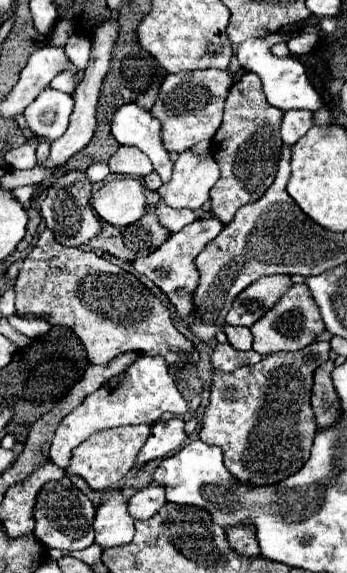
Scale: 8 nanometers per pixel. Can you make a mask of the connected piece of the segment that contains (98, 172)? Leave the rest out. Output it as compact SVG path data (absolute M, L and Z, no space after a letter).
M91 161L85 173L87 173L87 179L89 179L91 183L99 183L99 181L103 181L111 171L109 171L109 165L107 165L107 163Z

